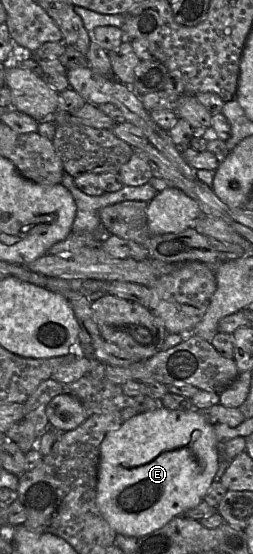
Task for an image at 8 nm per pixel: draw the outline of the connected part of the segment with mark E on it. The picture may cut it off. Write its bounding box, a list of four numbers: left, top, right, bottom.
[97,406,218,537]

